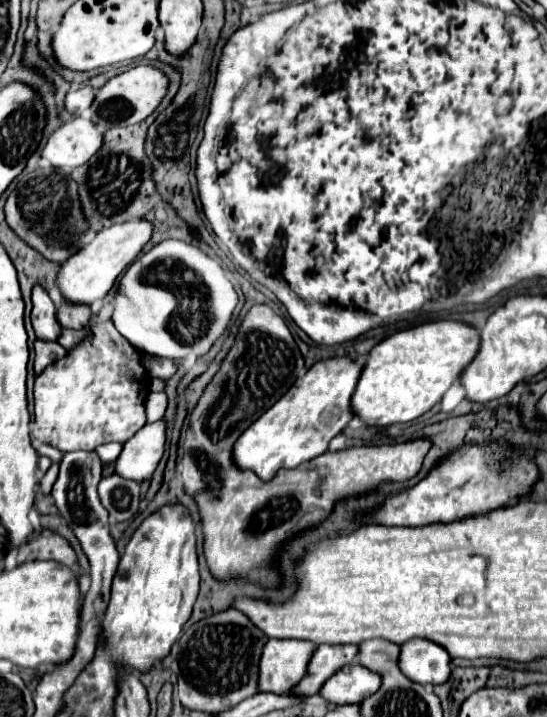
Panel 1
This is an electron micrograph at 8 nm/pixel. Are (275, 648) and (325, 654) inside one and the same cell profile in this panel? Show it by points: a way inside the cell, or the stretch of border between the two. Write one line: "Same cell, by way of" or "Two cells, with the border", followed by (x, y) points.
Two cells, with the border (287, 694), (306, 674), (310, 657), (312, 657), (312, 653), (314, 653), (314, 649), (317, 646)

